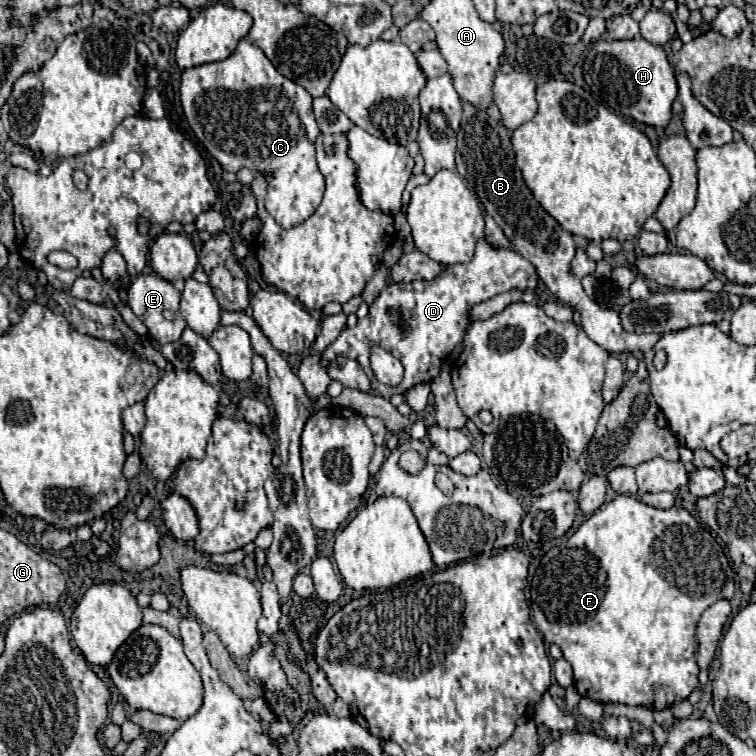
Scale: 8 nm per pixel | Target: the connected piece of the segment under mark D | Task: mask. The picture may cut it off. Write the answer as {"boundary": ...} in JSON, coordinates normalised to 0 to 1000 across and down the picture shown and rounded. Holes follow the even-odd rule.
{"boundary":[[[638,315],[632,317],[630,336],[619,349],[590,352],[590,357],[585,357],[579,368],[556,370],[556,373],[548,373],[548,378],[545,374],[513,376],[489,405],[487,418],[474,423],[471,434],[455,434],[450,444],[434,458],[434,463],[426,468],[426,484],[434,484],[442,476],[442,471],[458,468],[460,474],[476,479],[484,497],[489,500],[492,516],[500,519],[505,526],[513,529],[519,521],[534,521],[545,511],[569,505],[579,497],[587,474],[601,463],[601,458],[606,455],[603,450],[611,450],[611,442],[619,426],[616,421],[624,405],[672,384],[709,384],[712,373],[714,368],[709,362],[709,354],[696,341],[690,341],[683,331],[653,328]],[[516,407],[521,407],[524,415],[519,415]],[[529,421],[542,421],[540,423],[542,442],[537,444],[526,431]],[[489,455],[503,455],[532,479],[534,503],[526,513],[511,513],[495,500],[489,489],[489,476],[487,476]]]}

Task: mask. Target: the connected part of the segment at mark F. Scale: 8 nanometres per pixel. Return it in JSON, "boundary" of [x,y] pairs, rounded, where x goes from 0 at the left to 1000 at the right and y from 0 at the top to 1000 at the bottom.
{"boundary":[[[815,656],[810,664],[791,672],[743,722],[735,722],[720,733],[714,741],[714,749],[709,751],[704,770],[701,770],[701,804],[704,804],[704,820],[722,849],[733,849],[746,862],[746,870],[754,876],[759,886],[759,907],[767,921],[791,926],[791,929],[823,929],[833,934],[852,934],[860,939],[878,939],[889,934],[892,929],[899,929],[913,921],[913,915],[923,907],[923,878],[918,870],[918,844],[921,825],[929,815],[929,810],[950,796],[950,794],[966,794],[971,788],[971,757],[960,741],[960,733],[955,730],[952,720],[942,712],[942,706],[918,688],[915,680],[910,680],[902,669],[892,669],[886,675],[870,675],[852,664],[847,664],[839,656]]]}

